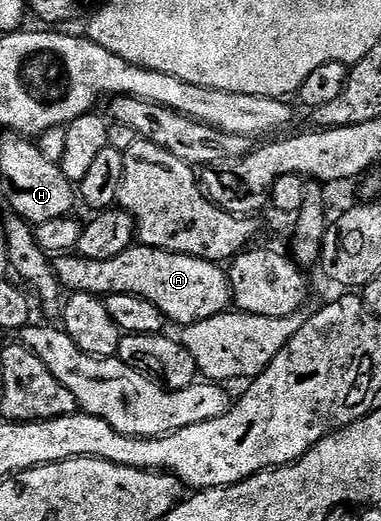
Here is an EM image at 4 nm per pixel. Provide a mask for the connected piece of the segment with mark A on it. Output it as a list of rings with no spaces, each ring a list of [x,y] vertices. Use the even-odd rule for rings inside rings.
[[[134,246],[123,250],[123,254],[115,254],[115,258],[106,260],[88,260],[76,254],[61,254],[53,260],[53,268],[57,272],[57,280],[66,293],[82,292],[102,298],[115,294],[138,296],[158,308],[165,315],[166,321],[173,323],[174,320],[178,326],[215,318],[219,314],[230,311],[235,300],[233,285],[229,283],[229,273],[220,263],[174,252],[164,252],[158,248]]]

